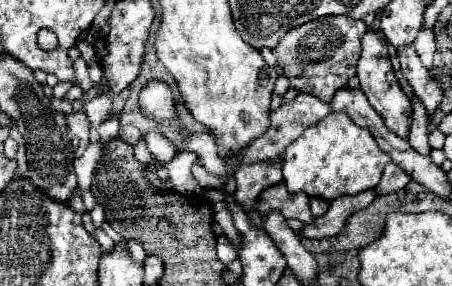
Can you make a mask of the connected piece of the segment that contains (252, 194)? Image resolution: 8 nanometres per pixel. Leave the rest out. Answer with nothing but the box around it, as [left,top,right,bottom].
[234,161,284,211]

